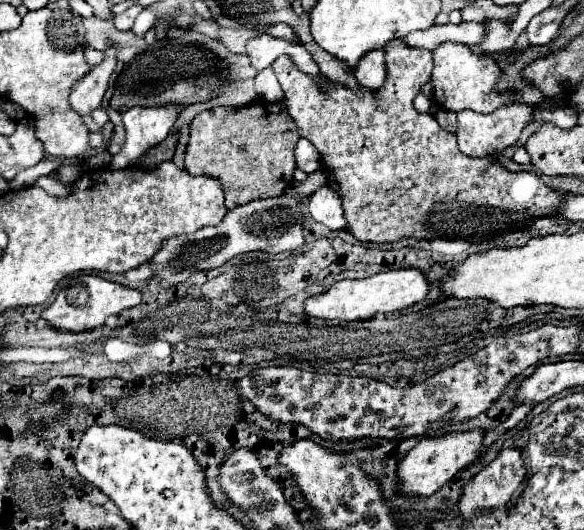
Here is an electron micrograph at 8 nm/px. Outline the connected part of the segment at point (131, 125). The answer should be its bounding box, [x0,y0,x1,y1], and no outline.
[112,104,180,168]

